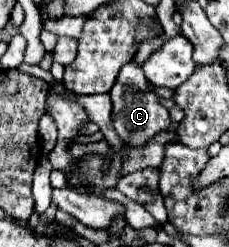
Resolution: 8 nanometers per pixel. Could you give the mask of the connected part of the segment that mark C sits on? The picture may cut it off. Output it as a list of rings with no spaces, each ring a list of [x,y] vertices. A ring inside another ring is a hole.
[[[135,60],[123,64],[113,88],[109,90],[109,98],[113,104],[113,112],[111,112],[113,126],[115,126],[117,136],[123,142],[121,152],[125,156],[131,150],[143,150],[155,138],[155,134],[159,134],[161,130],[167,130],[171,126],[169,110],[165,106],[161,106],[161,98],[151,90],[151,82],[145,78],[143,66],[137,64]]]

